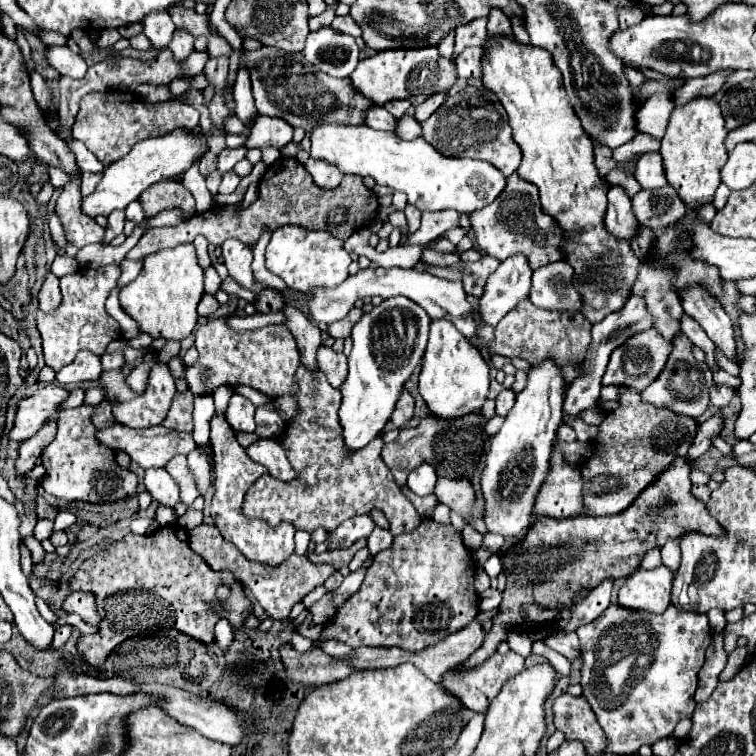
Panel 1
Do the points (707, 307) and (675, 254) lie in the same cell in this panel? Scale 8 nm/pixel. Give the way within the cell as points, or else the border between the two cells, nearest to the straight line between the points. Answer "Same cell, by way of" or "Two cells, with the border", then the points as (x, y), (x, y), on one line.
Two cells, with the border (685, 315), (682, 294), (692, 288), (692, 286), (701, 286), (709, 292), (712, 298), (719, 301)

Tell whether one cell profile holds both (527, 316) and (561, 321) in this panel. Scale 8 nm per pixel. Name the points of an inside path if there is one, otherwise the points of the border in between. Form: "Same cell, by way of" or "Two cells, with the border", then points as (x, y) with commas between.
Same cell, by way of (555, 327)

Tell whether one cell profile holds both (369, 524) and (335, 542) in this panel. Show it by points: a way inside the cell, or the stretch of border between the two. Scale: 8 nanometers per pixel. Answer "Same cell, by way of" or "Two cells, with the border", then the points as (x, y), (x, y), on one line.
Same cell, by way of (351, 532), (340, 534)

